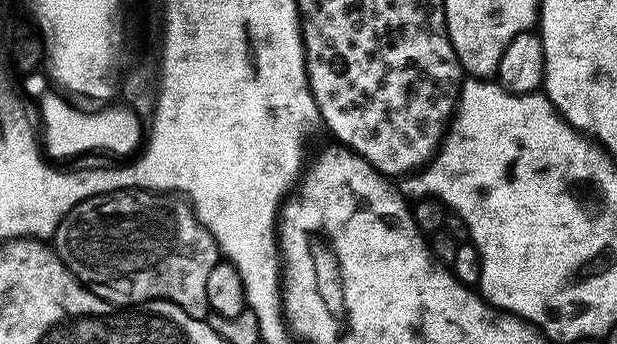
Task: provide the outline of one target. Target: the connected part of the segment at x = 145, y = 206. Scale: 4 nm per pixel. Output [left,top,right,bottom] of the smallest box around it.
[53,188,221,319]

